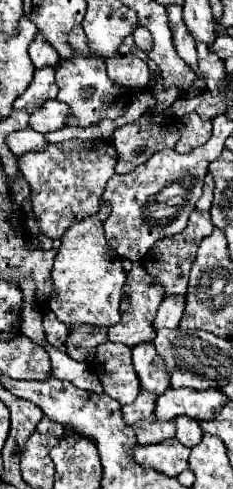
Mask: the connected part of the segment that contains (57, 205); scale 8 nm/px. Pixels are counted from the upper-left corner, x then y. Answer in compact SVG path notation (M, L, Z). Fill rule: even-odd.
M73 138L61 144L49 144L41 152L29 152L17 158L17 162L31 186L33 212L39 218L40 232L55 240L60 239L73 224L97 212L105 184L115 172L117 152L113 144L105 140ZM31 168L37 168L33 176Z

